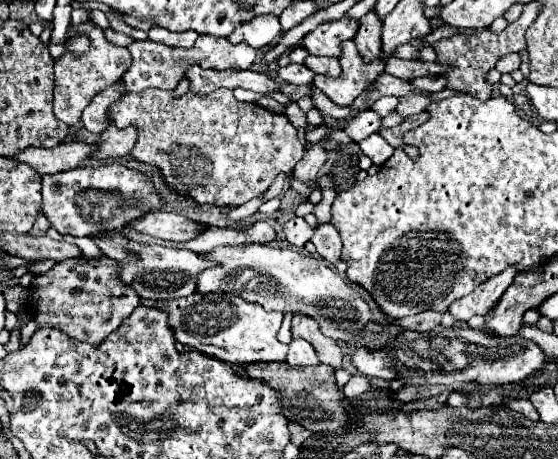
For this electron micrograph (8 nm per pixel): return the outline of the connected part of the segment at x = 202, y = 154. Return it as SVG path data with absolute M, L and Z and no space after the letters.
M149 88L143 92L125 92L109 110L117 126L137 126L139 140L131 150L133 158L139 162L149 162L161 168L169 186L177 192L195 198L199 204L217 206L241 206L265 192L277 174L291 174L295 164L303 158L305 148L297 140L297 130L285 114L275 114L253 102L235 100L231 90L213 90L211 94L187 92L183 96L173 96L175 90Z

